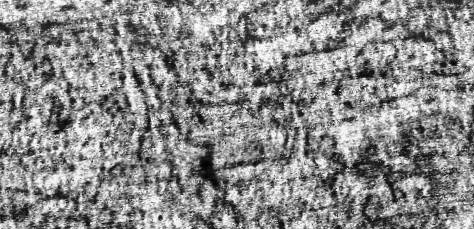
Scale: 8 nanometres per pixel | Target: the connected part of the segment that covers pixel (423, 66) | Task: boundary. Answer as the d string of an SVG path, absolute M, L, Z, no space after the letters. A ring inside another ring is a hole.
M410 36L396 48L394 58L390 62L392 76L400 82L418 80L428 74L438 74L442 70L444 56L430 44L430 40L422 36Z

